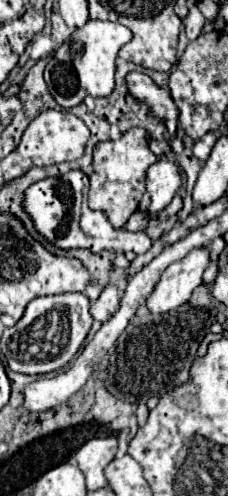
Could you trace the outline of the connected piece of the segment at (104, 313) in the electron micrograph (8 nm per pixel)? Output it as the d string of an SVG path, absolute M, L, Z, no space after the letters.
M114 284L104 286L100 298L90 306L92 318L98 320L98 322L106 322L106 320L112 316L112 312L116 312L116 304L118 304L118 302L120 302L120 292L118 292L118 288L116 288Z

